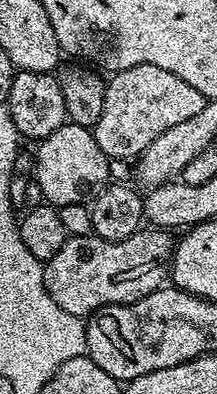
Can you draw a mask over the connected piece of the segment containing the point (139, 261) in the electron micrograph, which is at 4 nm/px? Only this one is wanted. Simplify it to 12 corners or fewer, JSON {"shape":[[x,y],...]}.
{"shape":[[69,235],[44,264],[66,314],[133,304],[169,279],[174,236]]}

